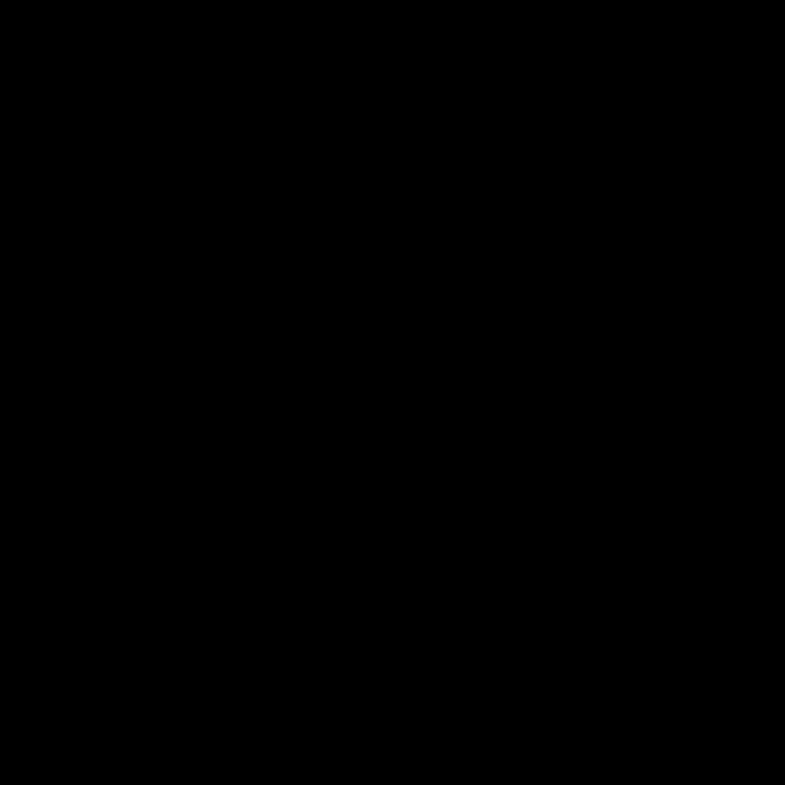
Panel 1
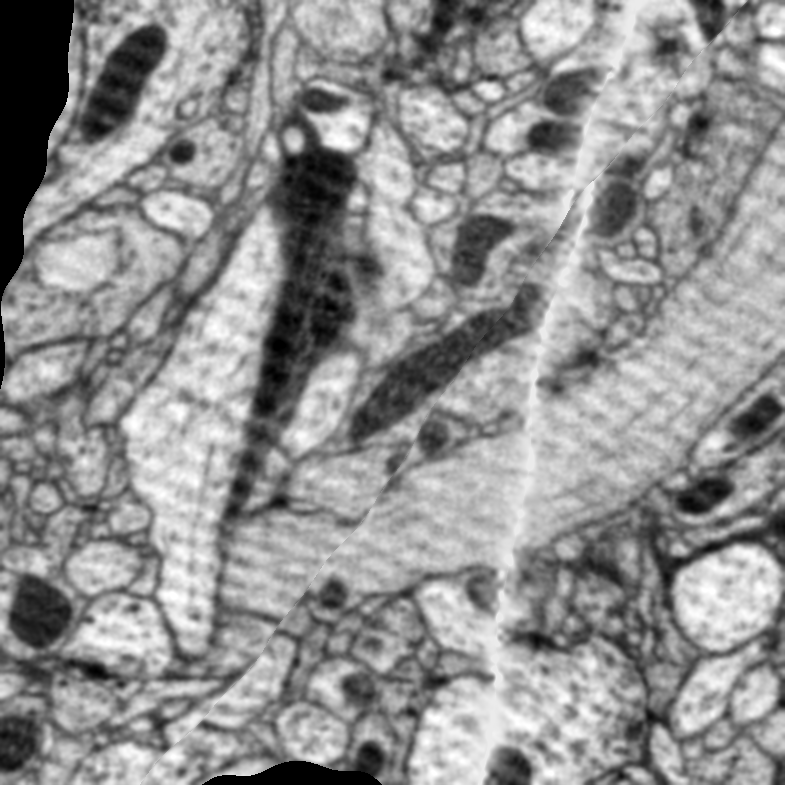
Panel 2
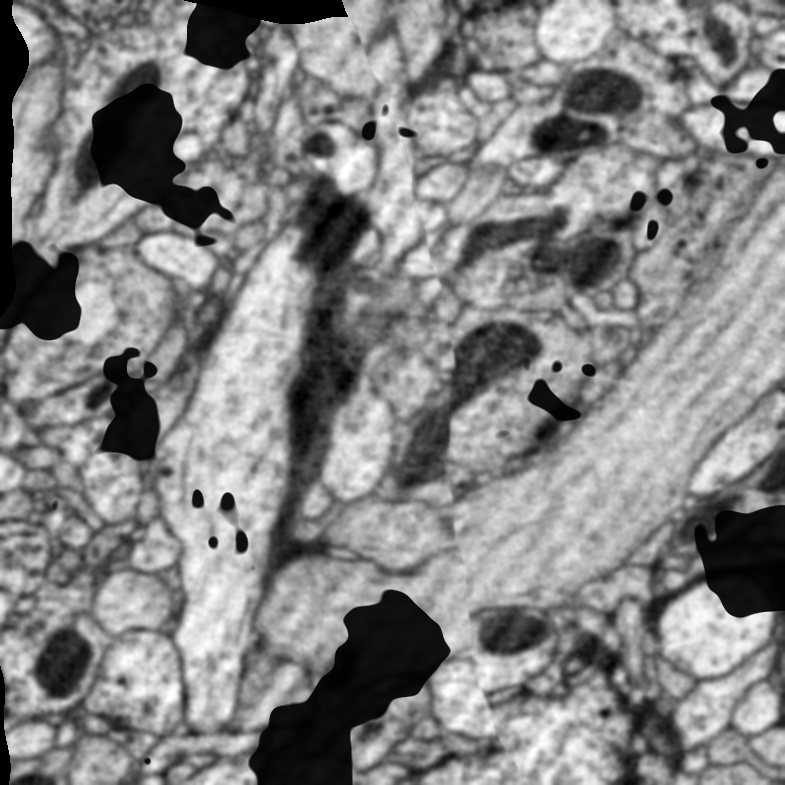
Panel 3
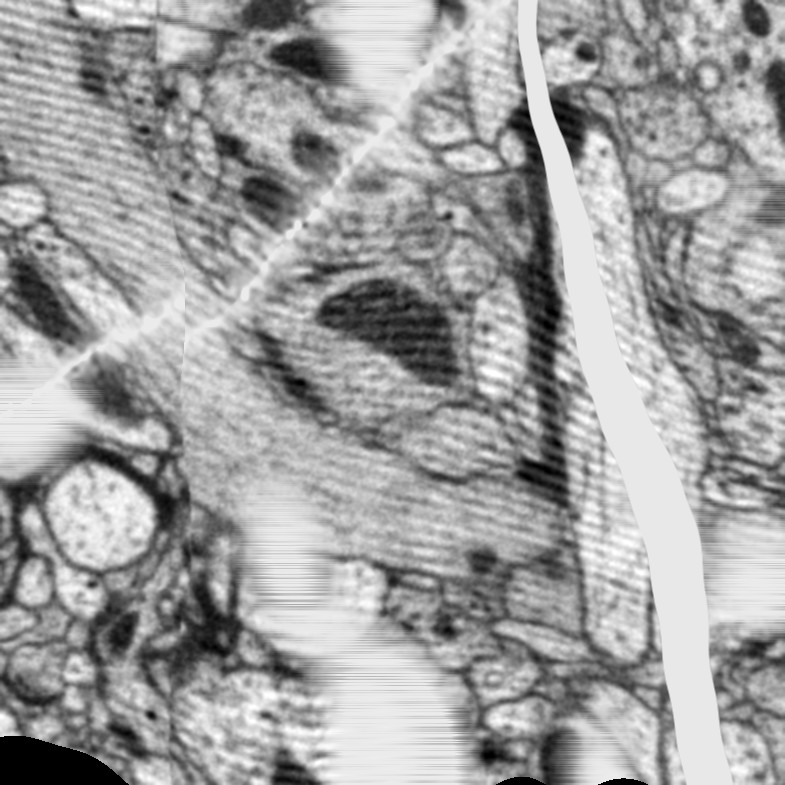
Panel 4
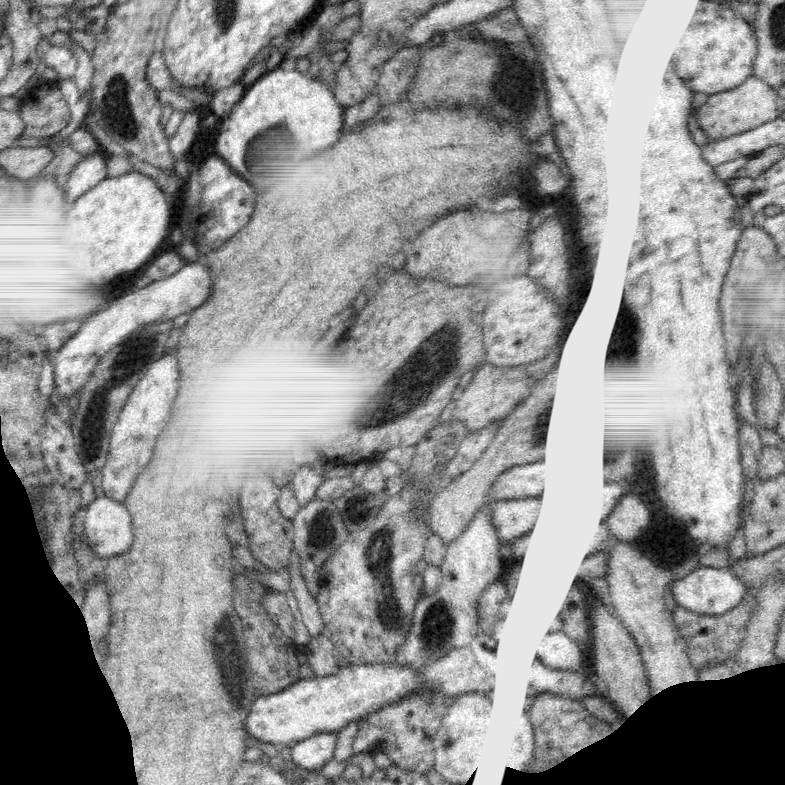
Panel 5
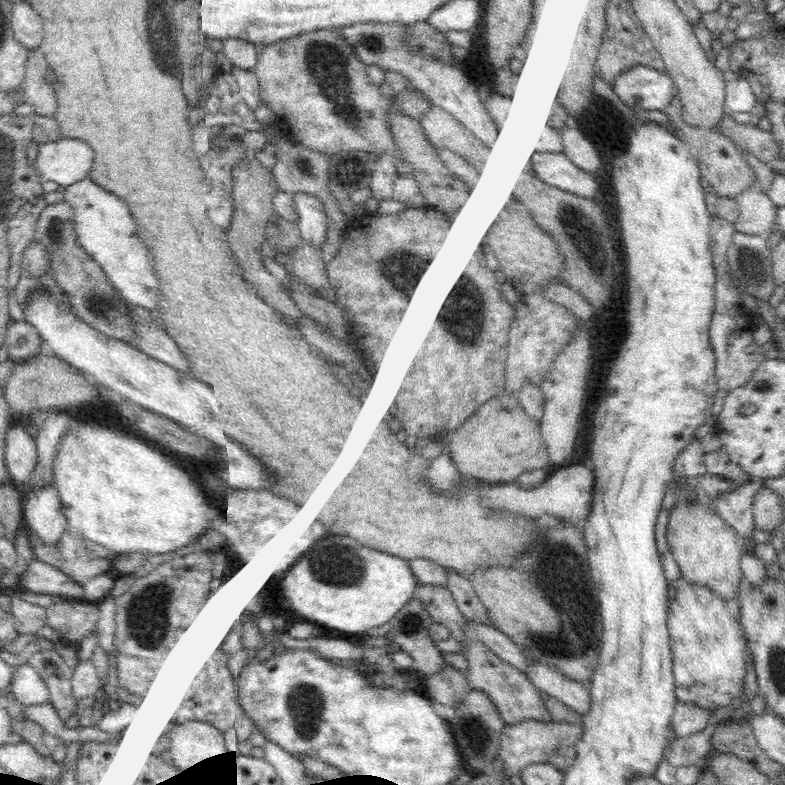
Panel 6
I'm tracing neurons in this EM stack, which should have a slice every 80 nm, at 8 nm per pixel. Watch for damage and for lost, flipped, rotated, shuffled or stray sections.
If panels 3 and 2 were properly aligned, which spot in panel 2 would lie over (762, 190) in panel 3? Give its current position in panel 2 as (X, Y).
(771, 135)

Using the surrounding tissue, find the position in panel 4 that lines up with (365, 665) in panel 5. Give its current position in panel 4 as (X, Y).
(222, 65)

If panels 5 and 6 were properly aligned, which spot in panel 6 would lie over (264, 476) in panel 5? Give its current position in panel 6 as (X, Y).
(260, 228)

